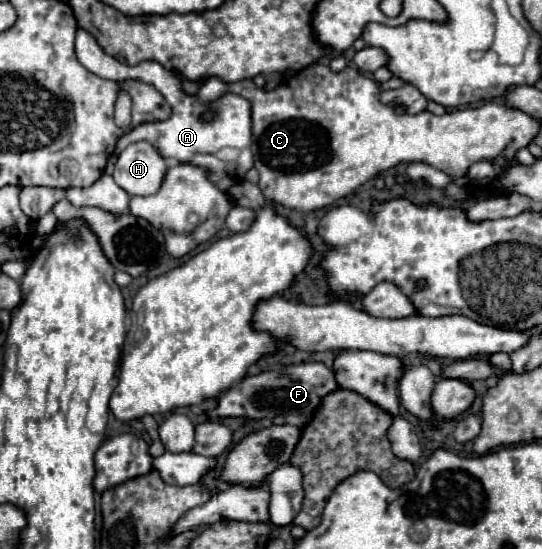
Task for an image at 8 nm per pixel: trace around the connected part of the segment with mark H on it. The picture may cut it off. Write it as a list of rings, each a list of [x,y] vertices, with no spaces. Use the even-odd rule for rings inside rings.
[[[147,141],[131,143],[117,159],[113,179],[133,195],[151,195],[159,189],[165,175],[165,161]]]

